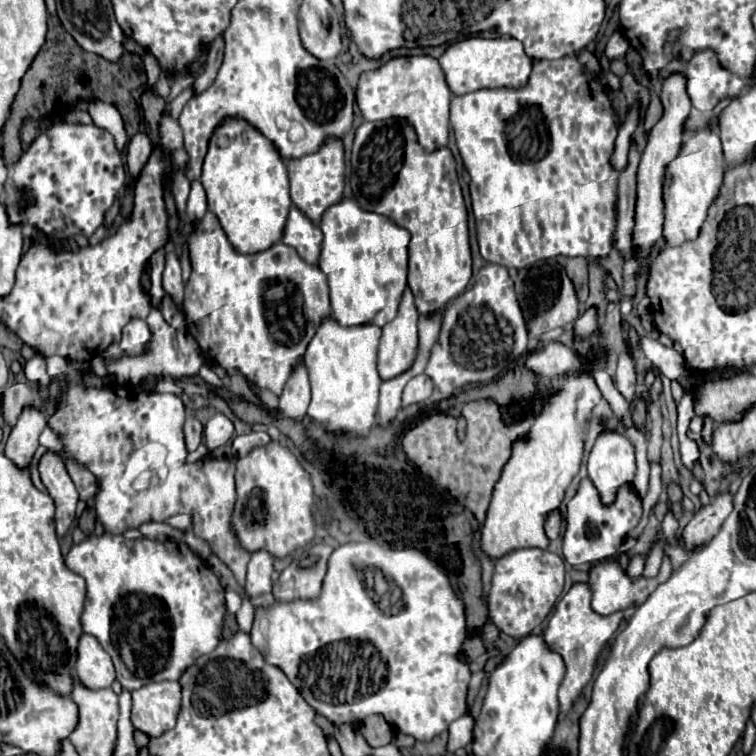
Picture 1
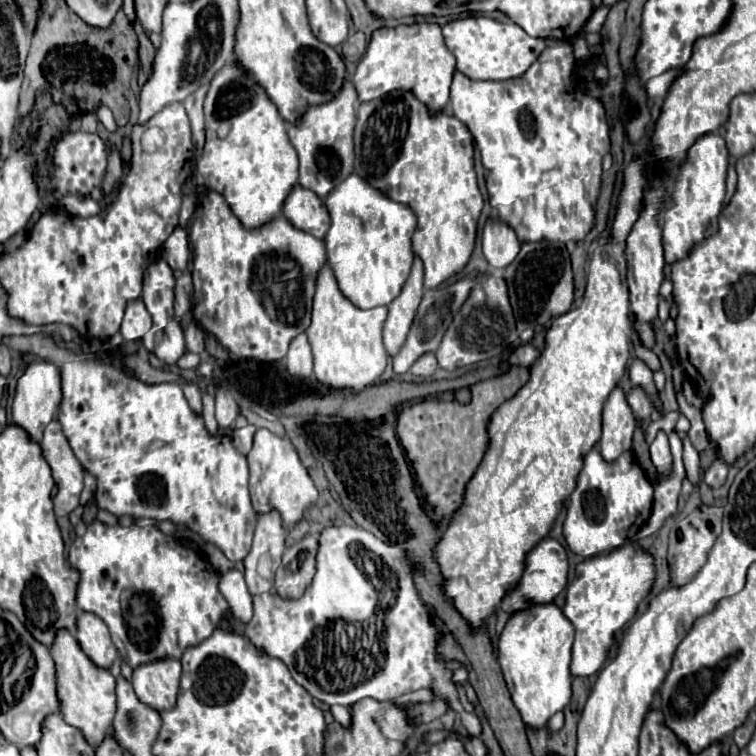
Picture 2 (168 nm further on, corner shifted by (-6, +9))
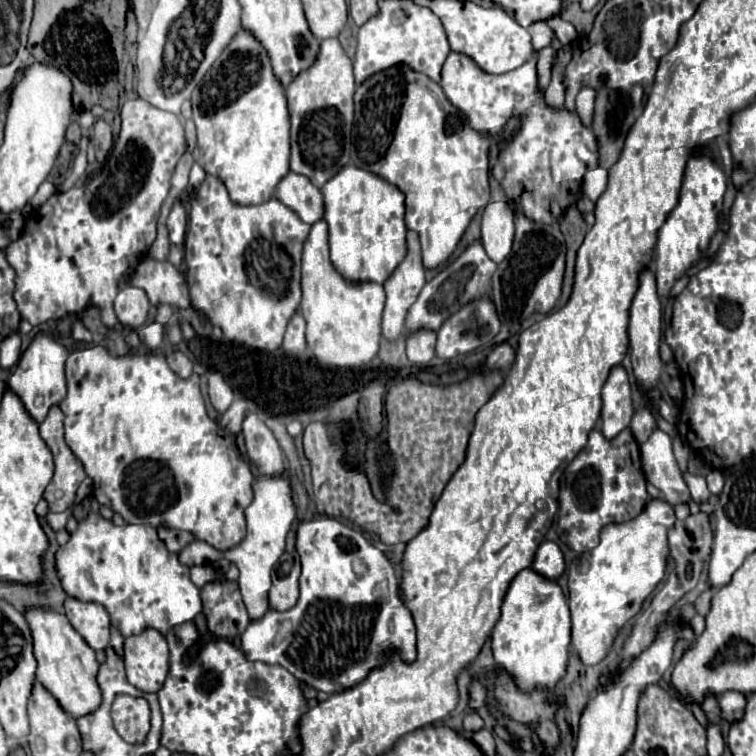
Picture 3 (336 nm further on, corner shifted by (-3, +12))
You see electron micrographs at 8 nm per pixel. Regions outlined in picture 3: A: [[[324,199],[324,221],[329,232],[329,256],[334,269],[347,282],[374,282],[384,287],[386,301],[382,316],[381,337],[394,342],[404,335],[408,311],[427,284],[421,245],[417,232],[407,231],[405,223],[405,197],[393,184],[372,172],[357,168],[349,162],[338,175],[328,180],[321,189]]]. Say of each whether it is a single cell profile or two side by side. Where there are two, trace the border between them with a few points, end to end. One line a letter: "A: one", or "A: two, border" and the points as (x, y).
A: two, border (407, 231), (405, 236), (405, 256), (383, 282), (383, 285)

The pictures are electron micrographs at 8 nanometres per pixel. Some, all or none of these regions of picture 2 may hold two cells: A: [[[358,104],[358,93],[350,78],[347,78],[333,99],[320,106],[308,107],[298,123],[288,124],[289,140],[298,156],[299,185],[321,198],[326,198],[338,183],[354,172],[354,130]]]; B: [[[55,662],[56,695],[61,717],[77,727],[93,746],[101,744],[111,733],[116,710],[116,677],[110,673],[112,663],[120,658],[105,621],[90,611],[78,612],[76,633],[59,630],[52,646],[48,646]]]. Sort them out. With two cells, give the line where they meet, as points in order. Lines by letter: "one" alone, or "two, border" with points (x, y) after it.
A: one
B: two, border (74, 634), (80, 648), (98, 666), (108, 670)

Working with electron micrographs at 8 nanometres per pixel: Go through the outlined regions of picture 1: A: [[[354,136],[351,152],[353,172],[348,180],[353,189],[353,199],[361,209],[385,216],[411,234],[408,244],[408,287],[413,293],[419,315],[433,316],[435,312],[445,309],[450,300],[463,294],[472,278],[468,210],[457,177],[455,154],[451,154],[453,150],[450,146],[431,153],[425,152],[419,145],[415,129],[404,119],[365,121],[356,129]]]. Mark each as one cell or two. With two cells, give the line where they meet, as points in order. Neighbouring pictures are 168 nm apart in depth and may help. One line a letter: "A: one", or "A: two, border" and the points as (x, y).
A: one

